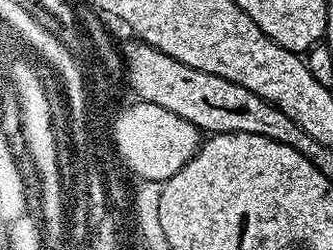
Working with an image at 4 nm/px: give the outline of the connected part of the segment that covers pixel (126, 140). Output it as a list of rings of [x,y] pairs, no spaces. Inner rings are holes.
[[[134,101],[118,116],[113,123],[117,126],[118,144],[128,161],[127,169],[139,180],[166,182],[180,171],[198,151],[202,144],[202,135],[197,127],[184,121],[178,114],[155,103]]]

